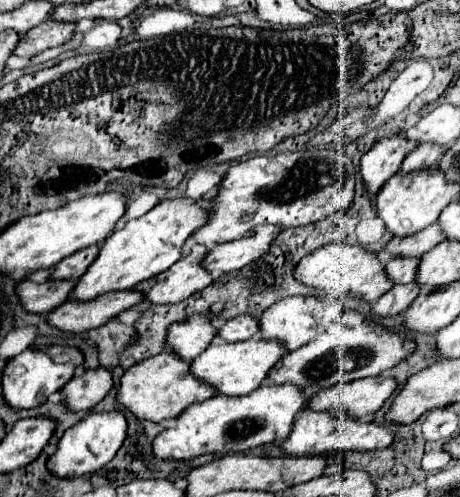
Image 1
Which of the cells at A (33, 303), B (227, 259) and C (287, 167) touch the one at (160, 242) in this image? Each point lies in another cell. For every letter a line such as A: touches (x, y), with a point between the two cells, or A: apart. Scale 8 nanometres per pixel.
A: touches (71, 290)
B: apart
C: touches (204, 223)

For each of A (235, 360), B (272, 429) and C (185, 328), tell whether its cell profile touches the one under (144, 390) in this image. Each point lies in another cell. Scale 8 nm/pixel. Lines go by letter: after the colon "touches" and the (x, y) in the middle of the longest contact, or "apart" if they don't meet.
A: touches (198, 379)
B: touches (194, 403)
C: touches (177, 355)

